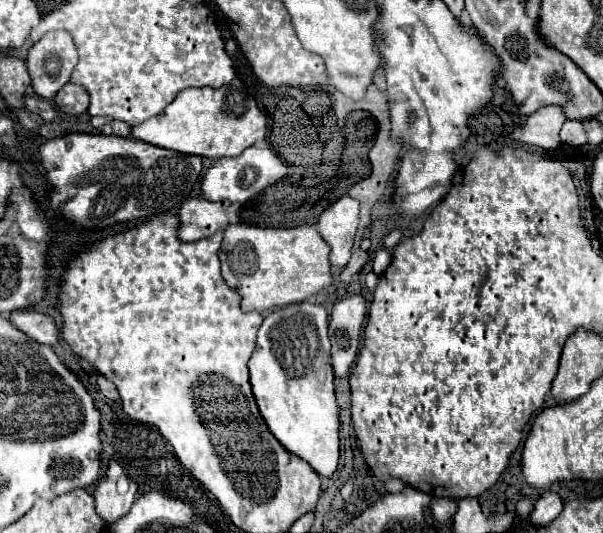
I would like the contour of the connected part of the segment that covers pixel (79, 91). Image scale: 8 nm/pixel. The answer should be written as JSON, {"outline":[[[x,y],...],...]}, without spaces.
{"outline":[[[66,83],[54,97],[54,105],[68,113],[68,115],[82,115],[88,109],[90,95],[86,95],[86,89],[76,83]]]}

